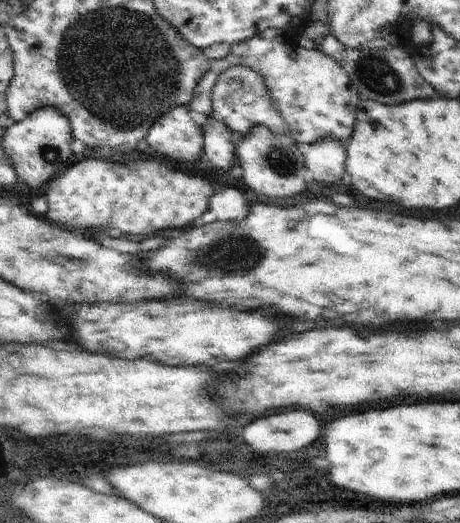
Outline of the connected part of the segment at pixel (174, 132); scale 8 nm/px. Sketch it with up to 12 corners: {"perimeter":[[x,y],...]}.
{"perimeter":[[188,106],[158,117],[145,139],[158,155],[194,163],[203,128]]}

